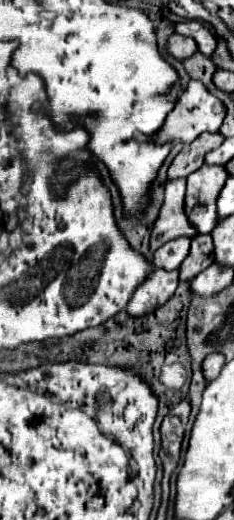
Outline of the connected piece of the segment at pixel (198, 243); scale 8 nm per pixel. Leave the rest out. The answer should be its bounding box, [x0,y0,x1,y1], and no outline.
[179,235,213,281]

